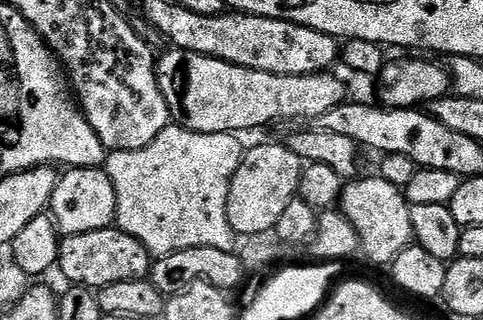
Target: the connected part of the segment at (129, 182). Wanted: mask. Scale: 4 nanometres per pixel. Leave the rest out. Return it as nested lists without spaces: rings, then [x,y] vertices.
[[[169,125],[166,129],[162,129],[162,133],[158,133],[158,137],[154,137],[154,141],[150,141],[150,145],[146,145],[142,149],[111,152],[105,158],[102,167],[103,170],[107,171],[110,181],[114,185],[114,193],[116,194],[115,226],[126,233],[130,233],[130,237],[138,237],[138,241],[142,241],[142,245],[146,245],[146,249],[154,257],[178,253],[182,249],[198,249],[199,247],[205,247],[206,249],[226,249],[227,251],[233,250],[237,246],[235,243],[238,242],[238,236],[230,225],[230,217],[228,216],[230,181],[234,177],[234,173],[238,173],[238,165],[242,161],[246,150],[245,144],[240,144],[236,139],[239,138],[235,134],[198,133],[197,131],[191,131],[179,125]]]

